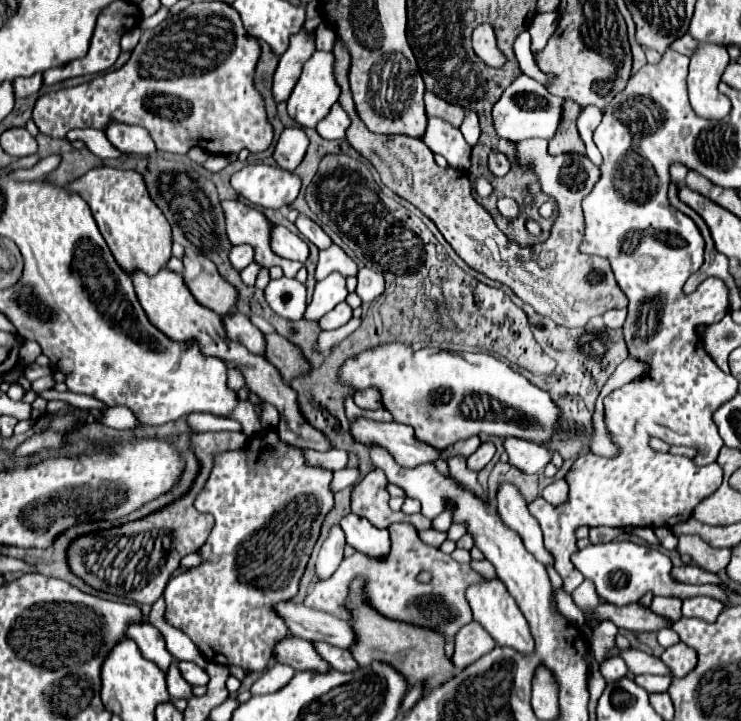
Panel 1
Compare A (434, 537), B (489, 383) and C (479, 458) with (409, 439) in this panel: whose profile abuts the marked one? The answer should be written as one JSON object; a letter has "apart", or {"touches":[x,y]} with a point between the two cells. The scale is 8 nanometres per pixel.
{"A":"apart","B":{"touches":[428,442]},"C":{"touches":[474,450]}}

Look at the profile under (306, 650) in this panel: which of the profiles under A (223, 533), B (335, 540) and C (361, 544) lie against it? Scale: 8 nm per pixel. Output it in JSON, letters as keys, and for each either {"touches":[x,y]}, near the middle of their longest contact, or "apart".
{"A":{"touches":[277,643]},"B":"apart","C":"apart"}

